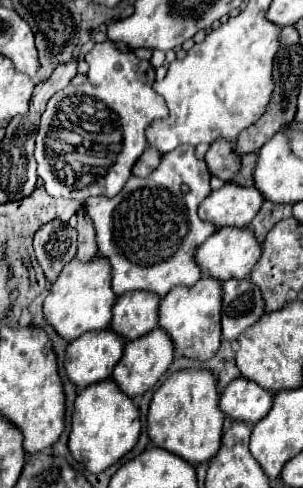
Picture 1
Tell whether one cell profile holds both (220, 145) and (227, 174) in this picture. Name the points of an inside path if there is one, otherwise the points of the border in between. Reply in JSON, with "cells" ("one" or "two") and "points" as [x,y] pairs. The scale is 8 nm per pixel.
{"cells":"one","points":[[228,173]]}

